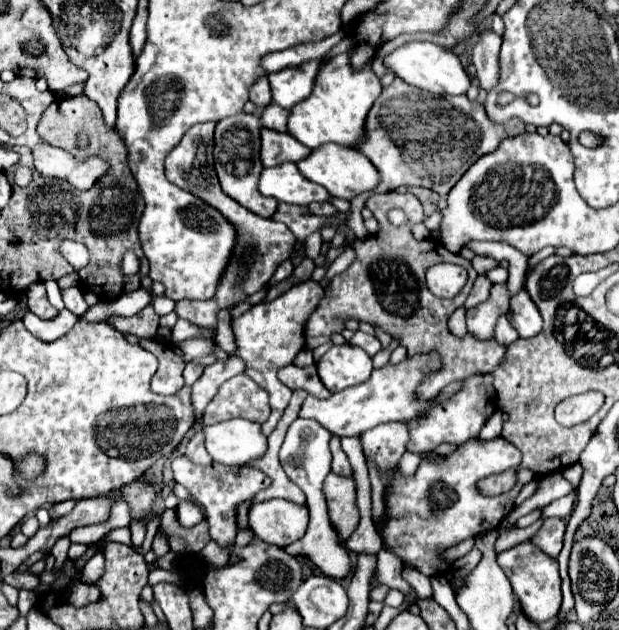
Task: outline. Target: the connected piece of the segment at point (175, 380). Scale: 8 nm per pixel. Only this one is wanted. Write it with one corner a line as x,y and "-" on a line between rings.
142,339
142,347
152,351
160,361
160,367
152,379
152,391
160,395
174,395
184,385
182,371
186,363
174,353
172,347
154,339

